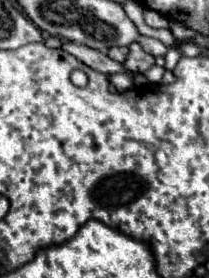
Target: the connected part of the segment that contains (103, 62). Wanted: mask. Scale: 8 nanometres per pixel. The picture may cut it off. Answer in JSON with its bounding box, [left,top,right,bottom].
[62,41,126,75]

